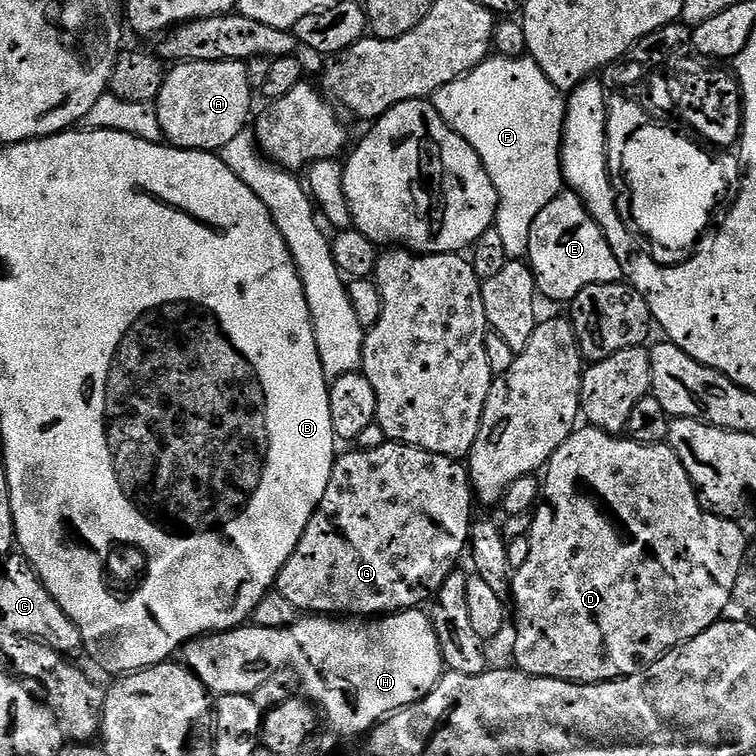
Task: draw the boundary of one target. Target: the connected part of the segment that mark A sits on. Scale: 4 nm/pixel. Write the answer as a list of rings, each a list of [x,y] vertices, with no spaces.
[[[223,60],[222,62],[177,63],[167,69],[162,90],[155,100],[158,126],[162,126],[164,140],[173,148],[184,148],[188,152],[219,153],[238,134],[248,127],[248,115],[252,112],[254,91],[247,76],[247,63],[243,60]]]

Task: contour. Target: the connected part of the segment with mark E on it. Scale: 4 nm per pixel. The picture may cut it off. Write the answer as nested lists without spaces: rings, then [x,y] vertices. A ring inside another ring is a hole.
[[[561,190],[558,195],[534,218],[534,226],[530,230],[530,246],[526,263],[536,275],[536,290],[541,297],[548,300],[564,300],[571,302],[586,286],[595,284],[618,284],[624,280],[622,266],[618,266],[618,258],[614,258],[614,250],[606,238],[606,234],[598,226],[595,218],[588,213],[588,208],[582,202],[578,193],[571,190]]]

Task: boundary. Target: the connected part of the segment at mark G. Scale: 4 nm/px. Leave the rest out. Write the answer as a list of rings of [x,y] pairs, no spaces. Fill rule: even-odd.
[[[386,442],[377,448],[360,448],[356,452],[348,452],[337,455],[332,463],[330,482],[326,486],[326,494],[322,494],[320,504],[315,514],[310,518],[294,554],[282,566],[274,585],[275,591],[282,594],[294,606],[304,614],[335,614],[340,618],[379,618],[385,614],[416,610],[427,605],[436,595],[436,591],[446,582],[450,573],[457,571],[460,555],[465,555],[470,544],[470,533],[474,523],[472,516],[472,504],[474,505],[474,493],[472,481],[468,475],[467,467],[459,459],[427,452],[425,448],[415,448],[409,444],[397,444]]]

